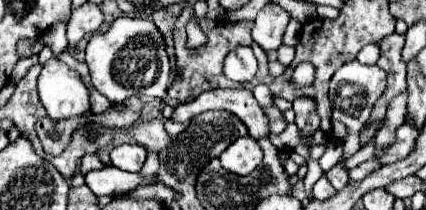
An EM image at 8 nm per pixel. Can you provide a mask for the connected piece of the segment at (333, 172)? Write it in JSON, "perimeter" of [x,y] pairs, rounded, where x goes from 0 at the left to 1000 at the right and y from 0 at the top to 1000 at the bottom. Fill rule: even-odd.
{"perimeter":[[[796,767],[786,795],[777,795],[772,814],[763,814],[763,852],[800,852],[800,871],[819,871],[810,776],[805,776],[805,767]]]}

